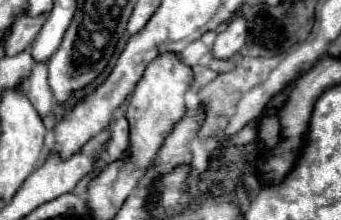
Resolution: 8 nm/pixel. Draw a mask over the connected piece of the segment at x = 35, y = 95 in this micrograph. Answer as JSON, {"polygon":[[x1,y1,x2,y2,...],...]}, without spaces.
{"polygon":[[36,63,32,69,30,79,26,81,26,95,40,113,40,117,46,117,52,109,54,97,52,89,48,85,48,65,46,63]]}

